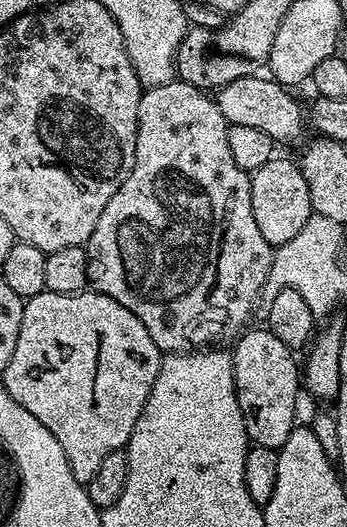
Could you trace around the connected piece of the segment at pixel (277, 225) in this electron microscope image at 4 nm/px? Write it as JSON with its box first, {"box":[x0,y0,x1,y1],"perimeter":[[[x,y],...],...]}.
{"box":[249,155,313,247],"perimeter":[[[275,155],[263,167],[259,167],[249,178],[251,187],[251,212],[255,215],[255,224],[259,227],[259,232],[267,243],[274,247],[287,243],[287,239],[295,239],[299,231],[303,231],[303,223],[313,216],[311,207],[311,194],[307,192],[307,179],[303,179],[303,171],[296,160],[288,161],[281,155]]]}

